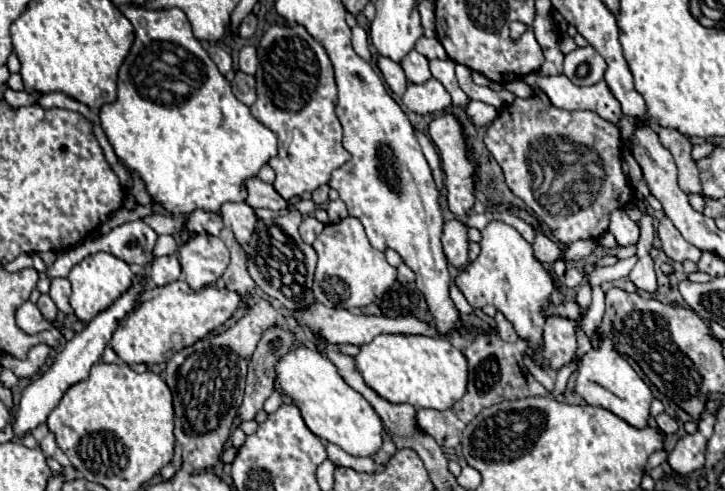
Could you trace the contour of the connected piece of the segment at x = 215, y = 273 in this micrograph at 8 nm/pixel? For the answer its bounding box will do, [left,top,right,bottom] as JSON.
[179,234,229,290]

